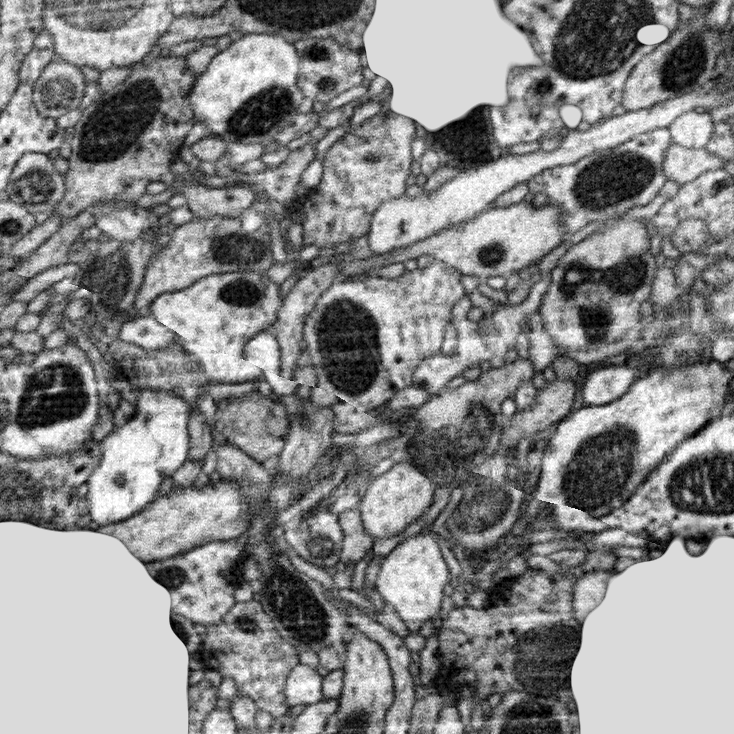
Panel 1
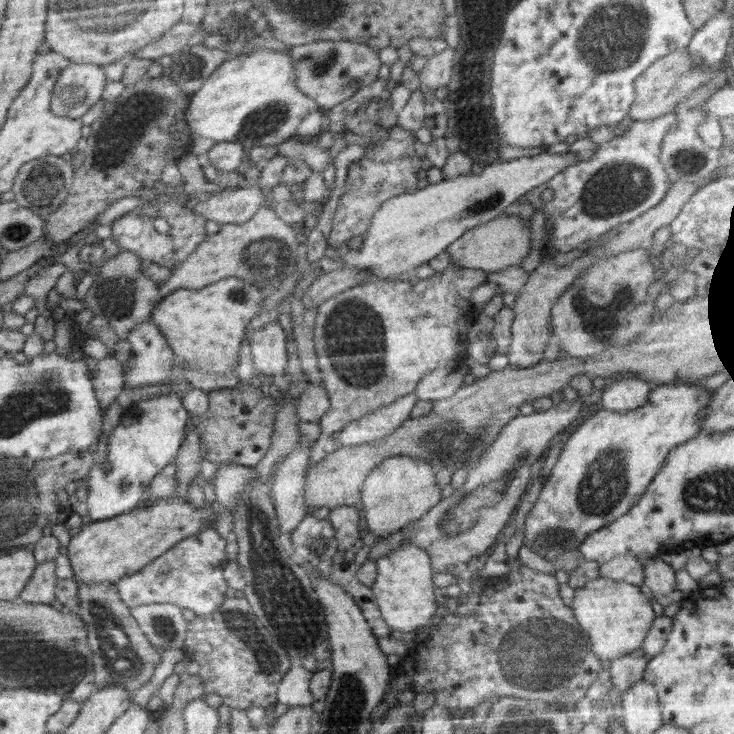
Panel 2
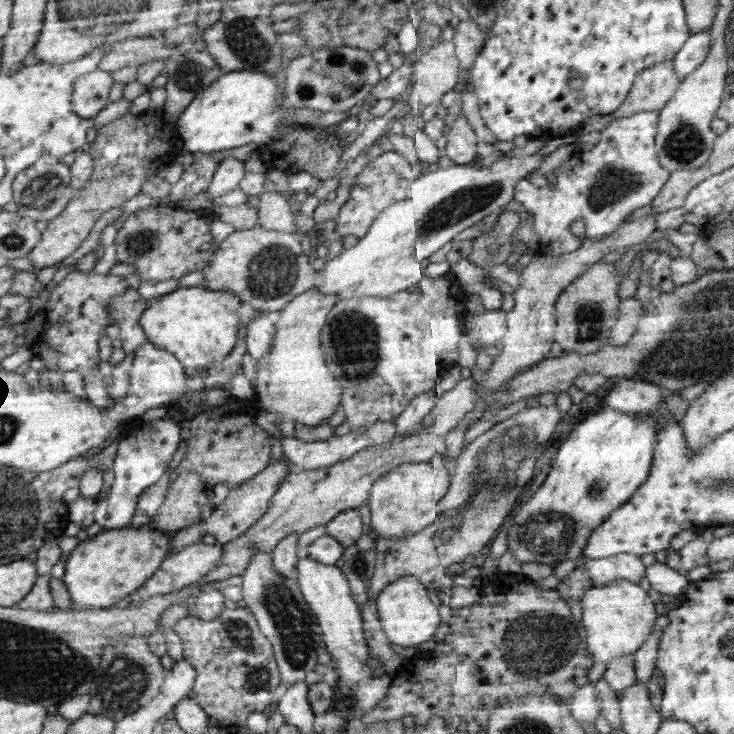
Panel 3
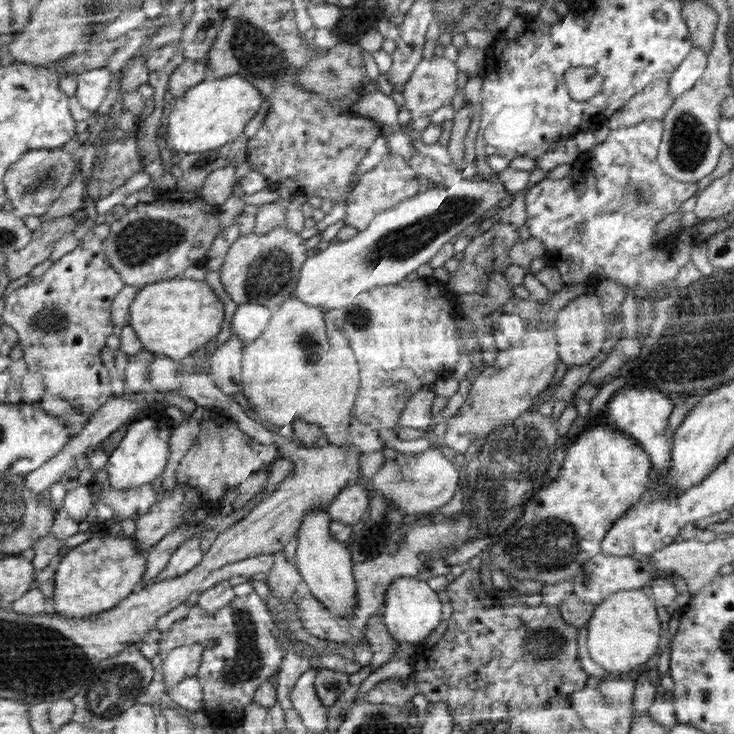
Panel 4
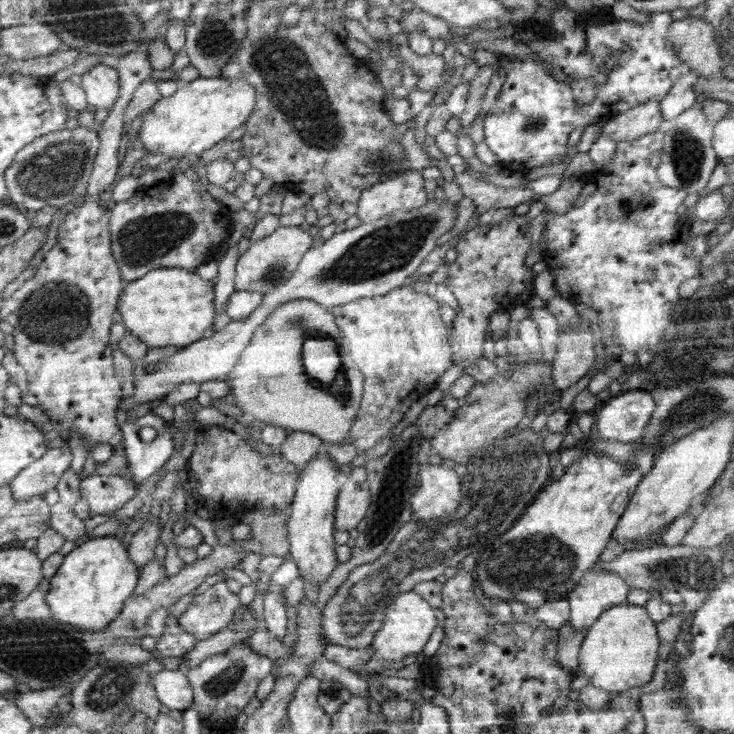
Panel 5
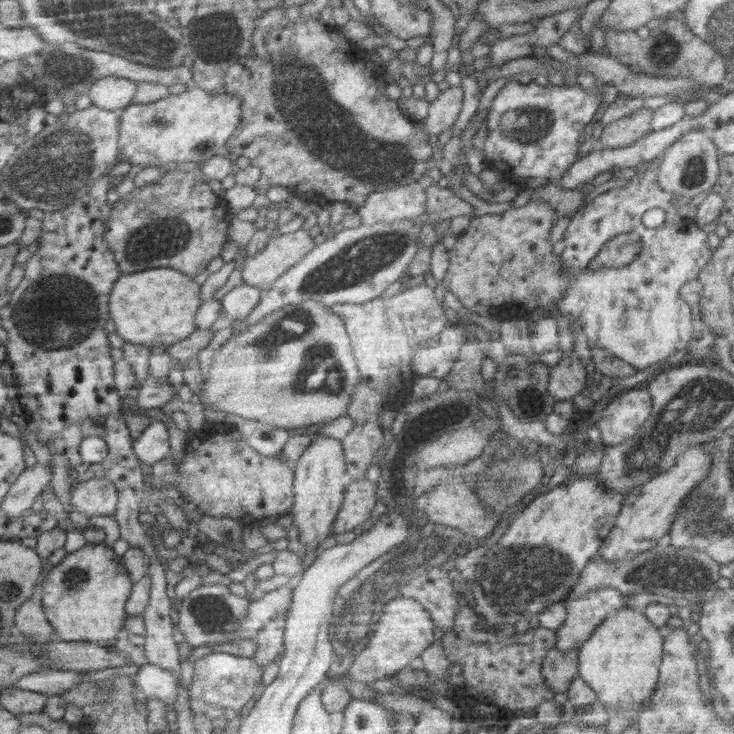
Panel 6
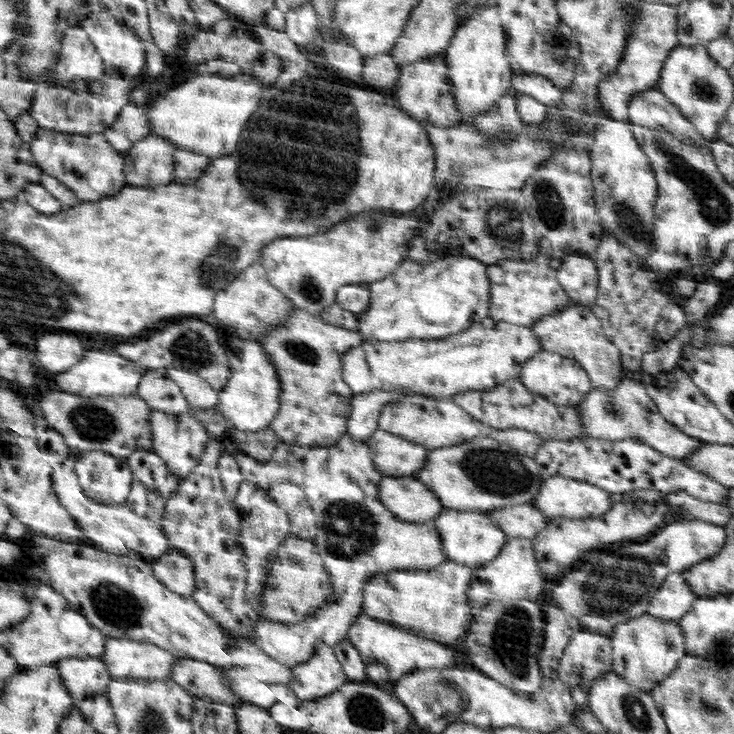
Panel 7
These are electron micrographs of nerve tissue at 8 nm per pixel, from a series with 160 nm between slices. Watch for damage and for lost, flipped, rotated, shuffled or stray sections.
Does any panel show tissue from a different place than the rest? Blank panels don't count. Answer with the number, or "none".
7

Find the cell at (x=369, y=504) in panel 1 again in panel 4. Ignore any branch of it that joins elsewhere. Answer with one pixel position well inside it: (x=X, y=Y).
(x=417, y=484)

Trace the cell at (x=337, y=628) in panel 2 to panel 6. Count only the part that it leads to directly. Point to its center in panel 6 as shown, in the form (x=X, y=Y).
(x=319, y=482)

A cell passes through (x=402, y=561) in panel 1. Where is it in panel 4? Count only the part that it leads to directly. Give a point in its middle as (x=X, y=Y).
(x=413, y=611)

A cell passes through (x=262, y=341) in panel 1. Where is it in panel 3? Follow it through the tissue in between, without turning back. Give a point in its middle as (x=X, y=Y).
(x=259, y=335)

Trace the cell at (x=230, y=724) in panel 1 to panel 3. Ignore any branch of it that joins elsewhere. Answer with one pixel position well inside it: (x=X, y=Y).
(x=191, y=718)

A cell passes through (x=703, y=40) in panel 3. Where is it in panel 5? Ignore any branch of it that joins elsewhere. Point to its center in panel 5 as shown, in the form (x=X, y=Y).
(x=682, y=96)

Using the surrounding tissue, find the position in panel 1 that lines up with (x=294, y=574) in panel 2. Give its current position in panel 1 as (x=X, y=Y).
(x=304, y=578)

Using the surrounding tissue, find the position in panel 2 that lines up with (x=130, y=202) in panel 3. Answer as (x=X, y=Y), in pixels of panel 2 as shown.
(x=130, y=193)

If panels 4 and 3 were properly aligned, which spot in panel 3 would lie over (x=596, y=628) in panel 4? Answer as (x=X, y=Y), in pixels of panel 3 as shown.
(x=592, y=625)

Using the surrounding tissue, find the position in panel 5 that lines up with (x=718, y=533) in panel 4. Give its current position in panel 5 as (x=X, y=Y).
(x=714, y=539)

